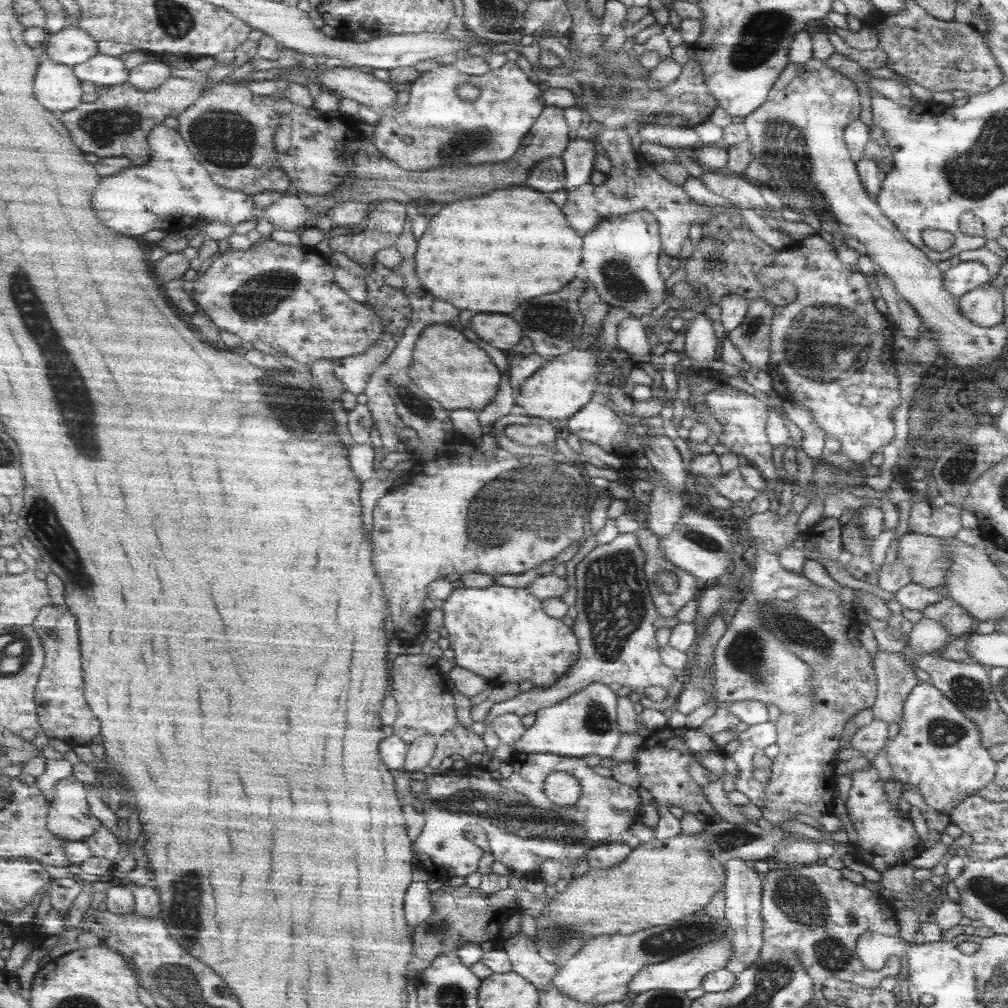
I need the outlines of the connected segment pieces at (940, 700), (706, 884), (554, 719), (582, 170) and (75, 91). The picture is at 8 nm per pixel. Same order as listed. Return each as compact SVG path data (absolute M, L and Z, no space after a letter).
M919 682L907 696L901 712L901 722L897 736L885 742L885 760L891 766L891 776L903 786L909 786L911 794L917 794L923 804L931 810L937 810L939 814L949 814L955 810L955 806L961 806L961 802L979 796L979 790L995 782L995 772L997 772L997 762L991 760L987 748L981 744L981 734L975 728L971 720L963 716L955 708L955 704L943 696L937 688L933 688L929 682Z
M677 836L669 840L645 842L633 850L633 854L615 868L589 868L583 876L569 880L563 892L545 902L539 918L535 918L535 942L545 942L559 952L559 946L567 936L579 936L583 940L597 936L633 936L635 932L649 930L655 926L665 926L675 920L687 918L709 906L725 884L725 866L709 852L705 838L699 836Z
M591 684L561 704L537 712L535 726L531 726L513 748L523 754L559 754L569 758L597 754L601 758L611 758L623 738L619 728L619 700L619 694L613 692L609 684Z
M575 134L575 140L569 144L567 152L563 154L565 160L565 190L573 192L575 188L589 184L595 164L595 146L587 134Z
M43 60L35 84L37 100L41 100L51 112L57 112L57 116L73 112L83 104L81 96L85 94L85 84L77 78L75 68Z

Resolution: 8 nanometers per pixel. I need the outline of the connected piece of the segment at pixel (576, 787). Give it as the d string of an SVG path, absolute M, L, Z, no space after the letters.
M553 772L545 780L545 796L549 796L551 804L557 804L565 810L573 810L581 804L583 782L569 772Z

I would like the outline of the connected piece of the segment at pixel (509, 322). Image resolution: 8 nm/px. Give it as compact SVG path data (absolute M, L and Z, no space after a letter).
M477 314L473 318L473 330L489 344L511 350L517 346L523 338L523 328L519 322L515 322L511 316L503 314Z

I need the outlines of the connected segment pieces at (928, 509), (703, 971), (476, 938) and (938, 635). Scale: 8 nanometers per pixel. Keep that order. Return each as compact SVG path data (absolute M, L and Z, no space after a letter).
M913 502L907 518L909 528L907 534L921 534L921 536L933 536L937 540L949 540L955 538L959 530L963 530L961 516L963 516L961 508L953 504L933 508L927 502Z
M709 942L701 948L695 948L683 956L677 956L673 960L667 960L663 964L651 964L643 968L641 974L635 976L635 980L629 984L631 994L645 994L651 990L671 990L671 992L689 992L699 990L709 974L715 974L725 968L731 954L731 942Z
M441 886L437 892L433 892L433 906L435 906L433 916L427 922L423 922L421 926L417 926L413 932L415 956L409 966L409 978L415 982L439 956L445 956L447 952L459 952L467 944L479 946L481 942L493 940L491 934L487 932L489 926L493 922L503 926L503 922L507 920L507 916L511 912L515 912L515 914L519 912L515 888L507 888L507 890L499 892L497 896L487 896L479 888Z
M921 618L913 624L909 630L909 646L903 650L903 656L907 662L913 664L917 654L939 654L951 640L949 632L941 626L939 620Z

